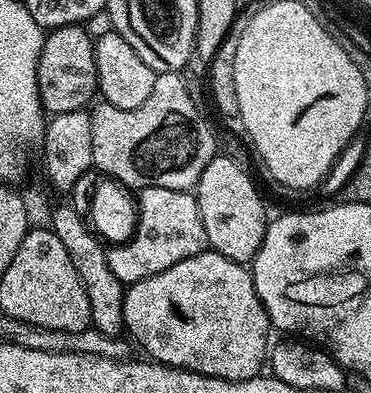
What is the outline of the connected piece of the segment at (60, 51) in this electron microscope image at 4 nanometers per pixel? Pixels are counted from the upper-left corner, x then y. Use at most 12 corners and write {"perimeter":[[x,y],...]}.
{"perimeter":[[83,24],[51,30],[38,55],[45,114],[87,110],[97,96]]}

